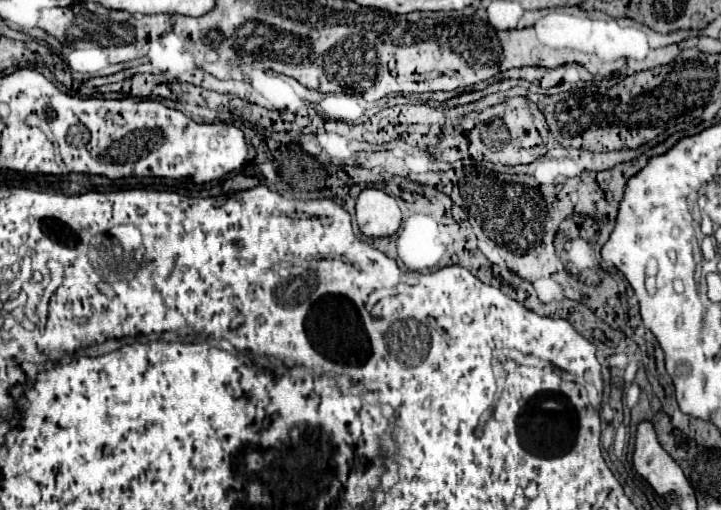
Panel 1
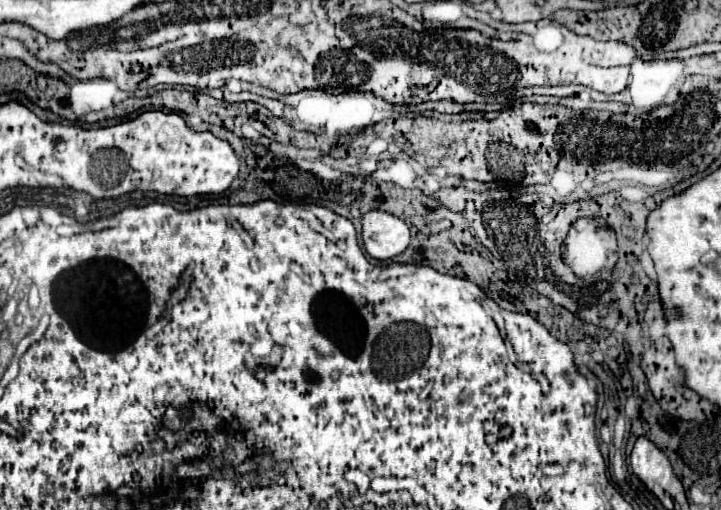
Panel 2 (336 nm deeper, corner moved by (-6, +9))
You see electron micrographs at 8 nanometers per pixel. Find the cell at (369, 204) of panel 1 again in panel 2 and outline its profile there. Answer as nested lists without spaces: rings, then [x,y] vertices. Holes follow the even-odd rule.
[[[373,210],[363,216],[363,246],[375,260],[391,260],[409,246],[409,226],[387,212]]]

